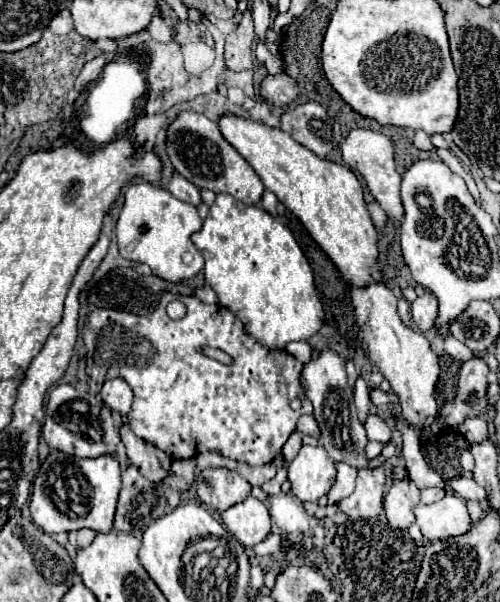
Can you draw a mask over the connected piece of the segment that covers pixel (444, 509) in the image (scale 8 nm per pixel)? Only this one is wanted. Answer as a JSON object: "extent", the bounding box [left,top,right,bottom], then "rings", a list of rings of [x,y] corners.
{"extent":[416,496,472,540],"rings":[[[444,496],[434,504],[418,504],[416,524],[428,540],[446,540],[470,532],[472,520],[460,496]]]}

